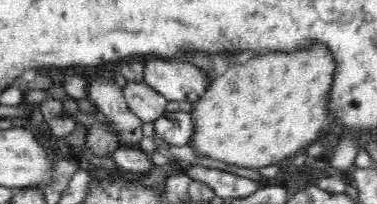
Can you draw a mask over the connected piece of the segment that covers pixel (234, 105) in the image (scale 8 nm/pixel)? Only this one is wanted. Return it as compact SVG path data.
M315 43L307 49L295 51L295 53L265 53L265 55L257 55L253 59L249 59L245 65L231 65L220 77L216 77L207 87L203 97L193 105L193 135L191 137L192 149L198 150L202 157L211 157L217 161L233 164L238 167L260 168L268 165L276 164L277 161L289 159L293 155L305 152L305 149L317 139L319 131L325 125L325 121L329 119L329 91L333 87L333 75L335 75L335 59L333 53L329 51L329 47L325 47L325 43Z

